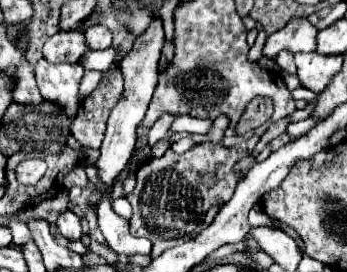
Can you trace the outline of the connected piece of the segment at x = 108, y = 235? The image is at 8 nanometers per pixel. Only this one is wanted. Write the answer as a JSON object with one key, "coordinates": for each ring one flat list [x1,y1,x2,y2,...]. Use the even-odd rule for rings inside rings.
{"coordinates":[[95,165,85,166,85,171,88,179,99,187,99,190,103,193,101,196,102,201,97,209,97,223,99,223,99,229,101,229,105,241,109,243,109,247,115,253,125,253,125,255,141,253,141,255,149,255,151,241,149,239,133,237,129,233,129,223,113,211,110,201,113,187,107,187,101,183]]}

